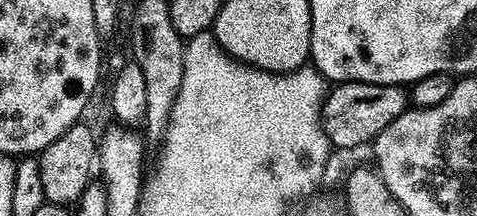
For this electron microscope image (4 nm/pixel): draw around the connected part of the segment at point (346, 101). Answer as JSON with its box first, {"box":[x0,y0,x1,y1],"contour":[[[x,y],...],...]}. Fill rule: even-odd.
{"box":[322,82,410,150],"contour":[[[342,82],[327,91],[322,111],[324,135],[340,150],[367,147],[384,129],[409,109],[410,98],[403,85],[379,86],[365,82]]]}

